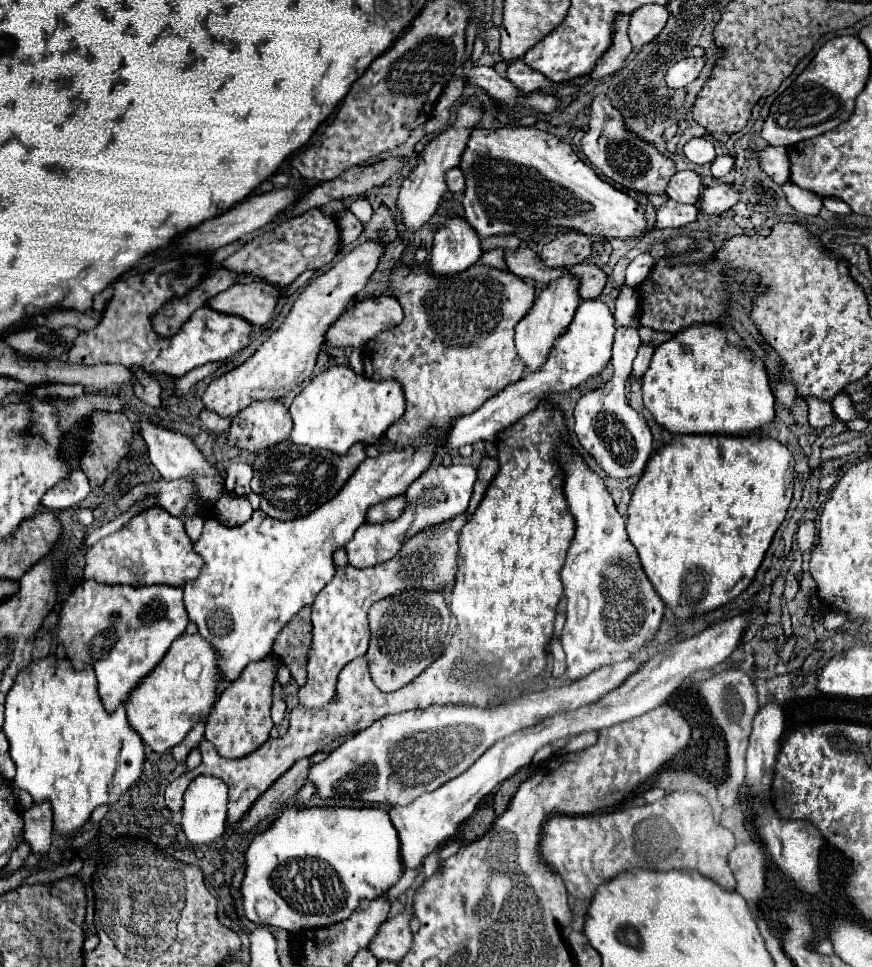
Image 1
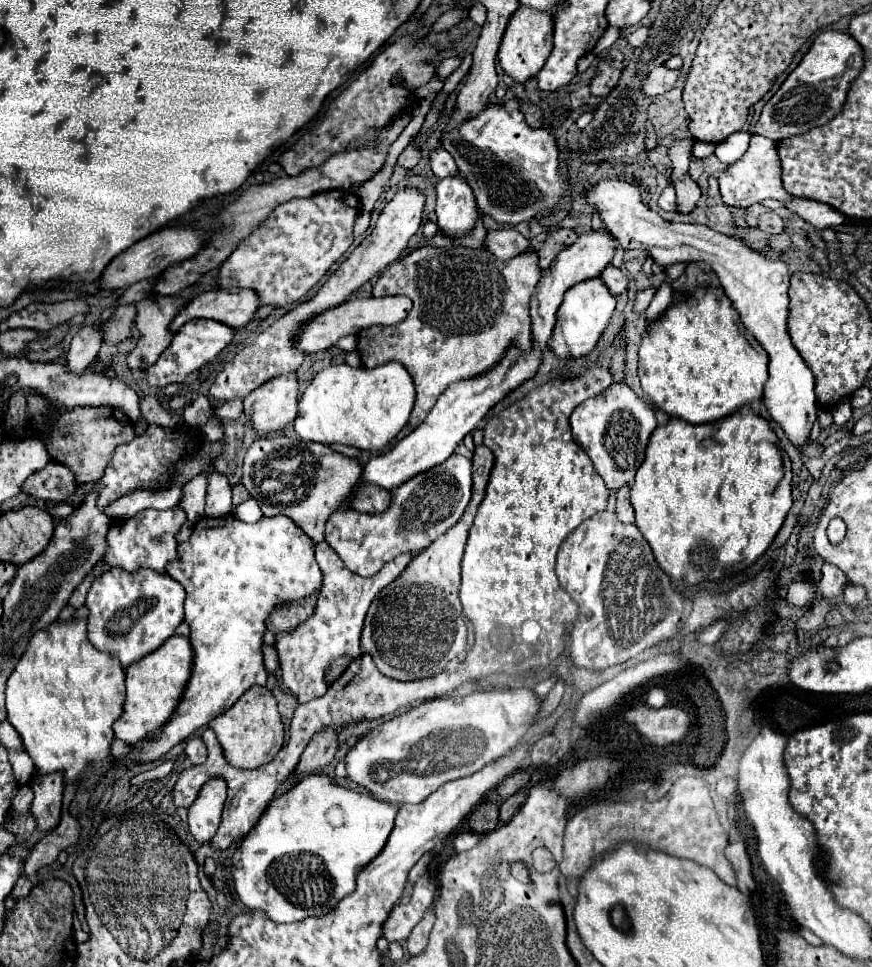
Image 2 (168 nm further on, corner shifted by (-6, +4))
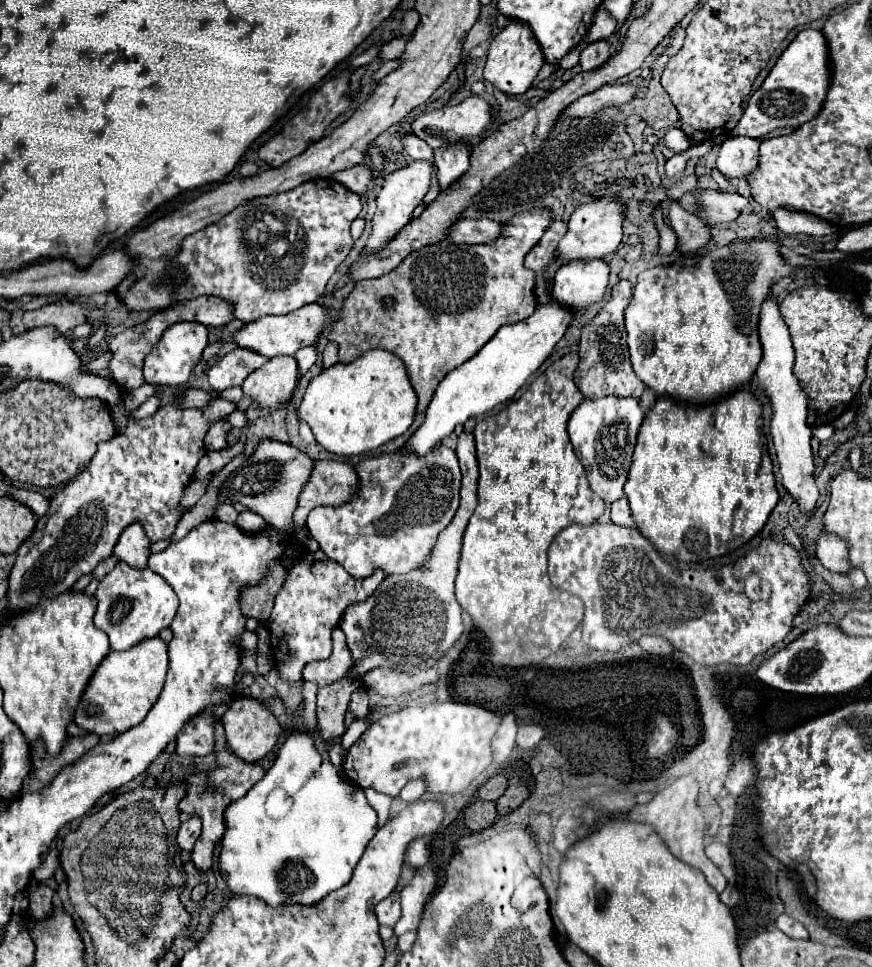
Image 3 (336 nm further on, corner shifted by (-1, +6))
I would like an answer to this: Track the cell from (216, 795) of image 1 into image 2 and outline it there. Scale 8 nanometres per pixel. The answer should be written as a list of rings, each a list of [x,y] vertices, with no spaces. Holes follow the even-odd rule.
[[[209,778],[189,808],[189,830],[197,842],[209,842],[221,824],[221,808],[227,800],[225,778]]]

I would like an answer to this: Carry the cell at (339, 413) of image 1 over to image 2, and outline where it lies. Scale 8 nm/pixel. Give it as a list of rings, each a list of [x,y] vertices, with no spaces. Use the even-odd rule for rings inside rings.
[[[387,362],[377,368],[329,366],[315,374],[299,400],[295,432],[305,442],[359,446],[363,450],[385,448],[407,424],[413,410],[413,380],[403,364]]]

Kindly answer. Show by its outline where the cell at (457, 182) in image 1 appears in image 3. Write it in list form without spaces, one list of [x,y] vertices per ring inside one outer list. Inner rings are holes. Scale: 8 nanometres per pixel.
[[[414,134],[402,136],[402,146],[404,146],[406,154],[408,154],[412,160],[432,160],[432,158],[434,158],[432,148],[428,148],[428,144],[422,142],[420,138],[416,138]]]

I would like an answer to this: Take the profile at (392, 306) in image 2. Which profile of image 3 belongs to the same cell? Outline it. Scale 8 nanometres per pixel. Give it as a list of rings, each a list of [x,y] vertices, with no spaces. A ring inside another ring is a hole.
[[[308,304],[302,310],[294,310],[292,314],[258,318],[256,322],[248,322],[238,332],[232,334],[232,342],[236,342],[238,348],[254,350],[266,358],[274,358],[280,354],[292,356],[298,348],[310,346],[318,338],[318,334],[324,330],[326,324],[330,324],[330,312],[320,304]]]

